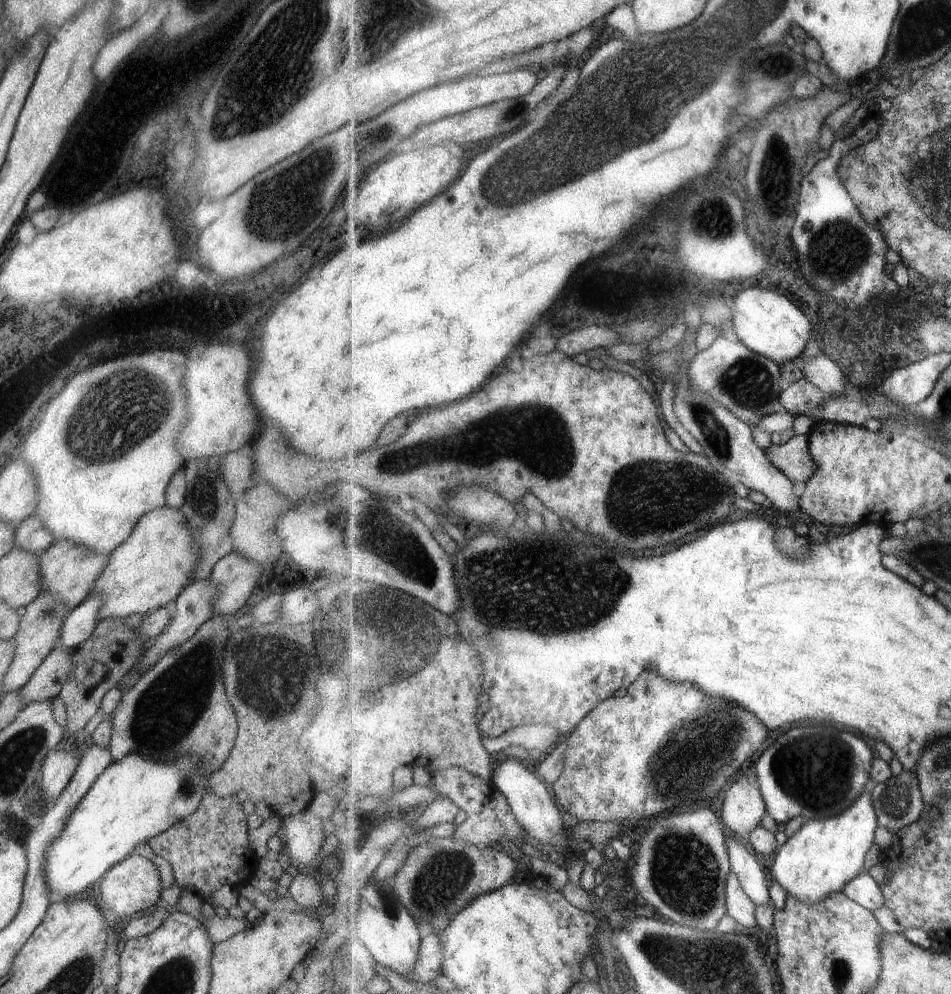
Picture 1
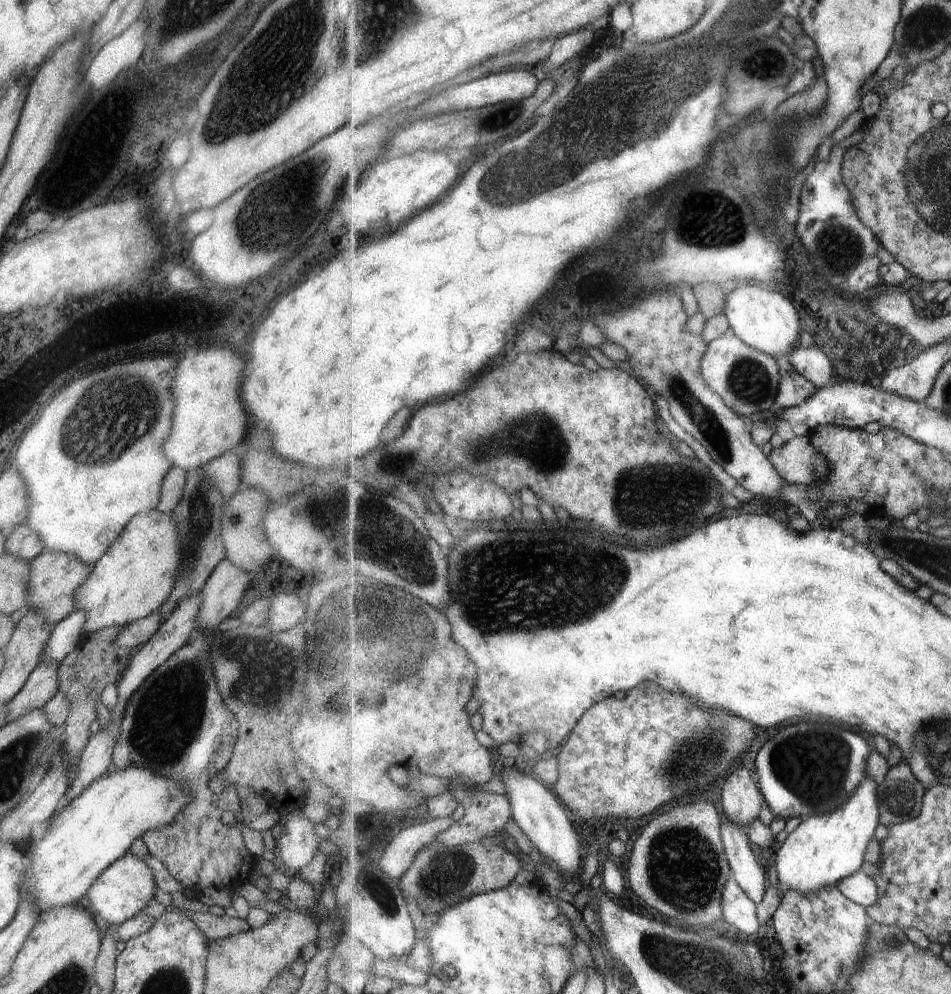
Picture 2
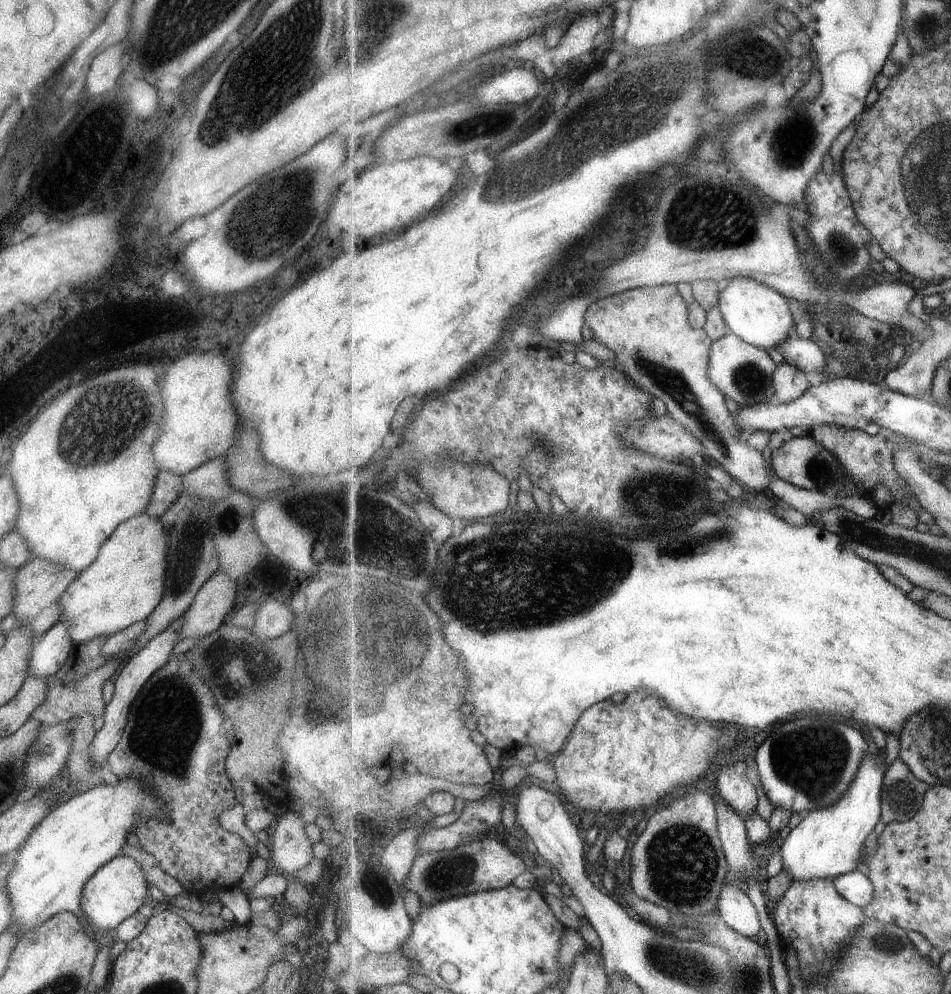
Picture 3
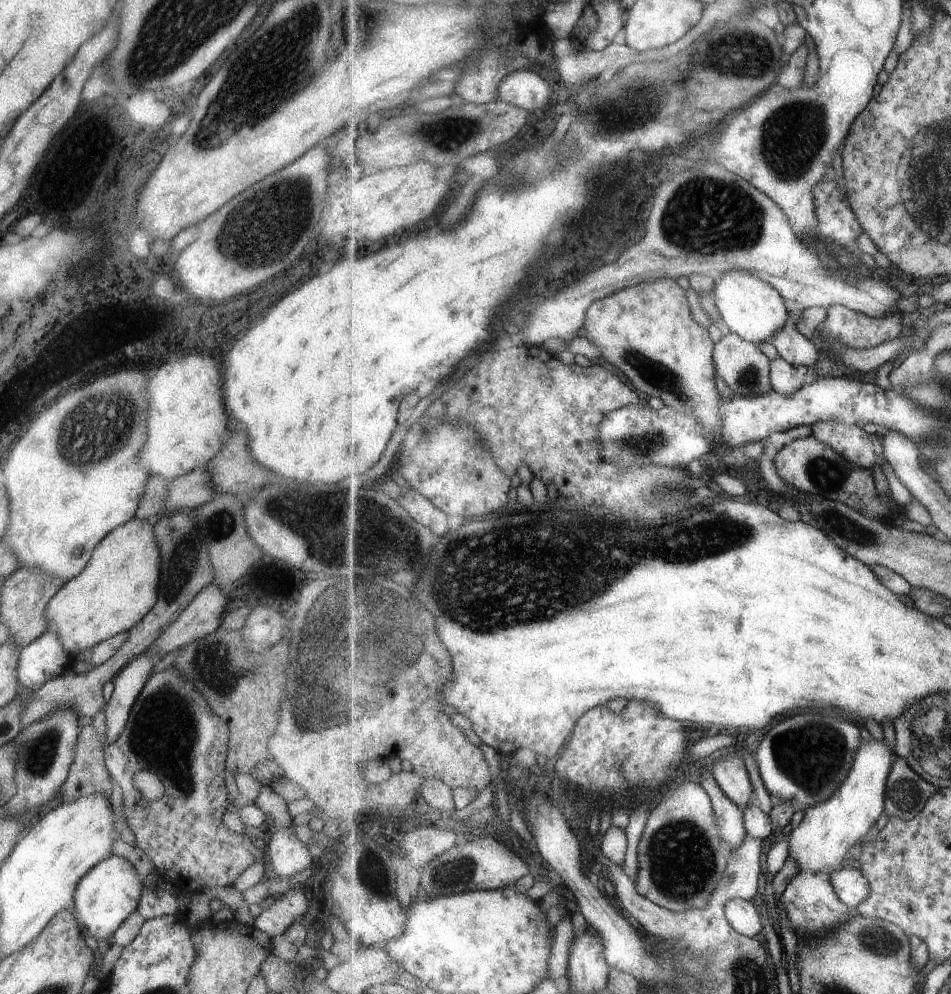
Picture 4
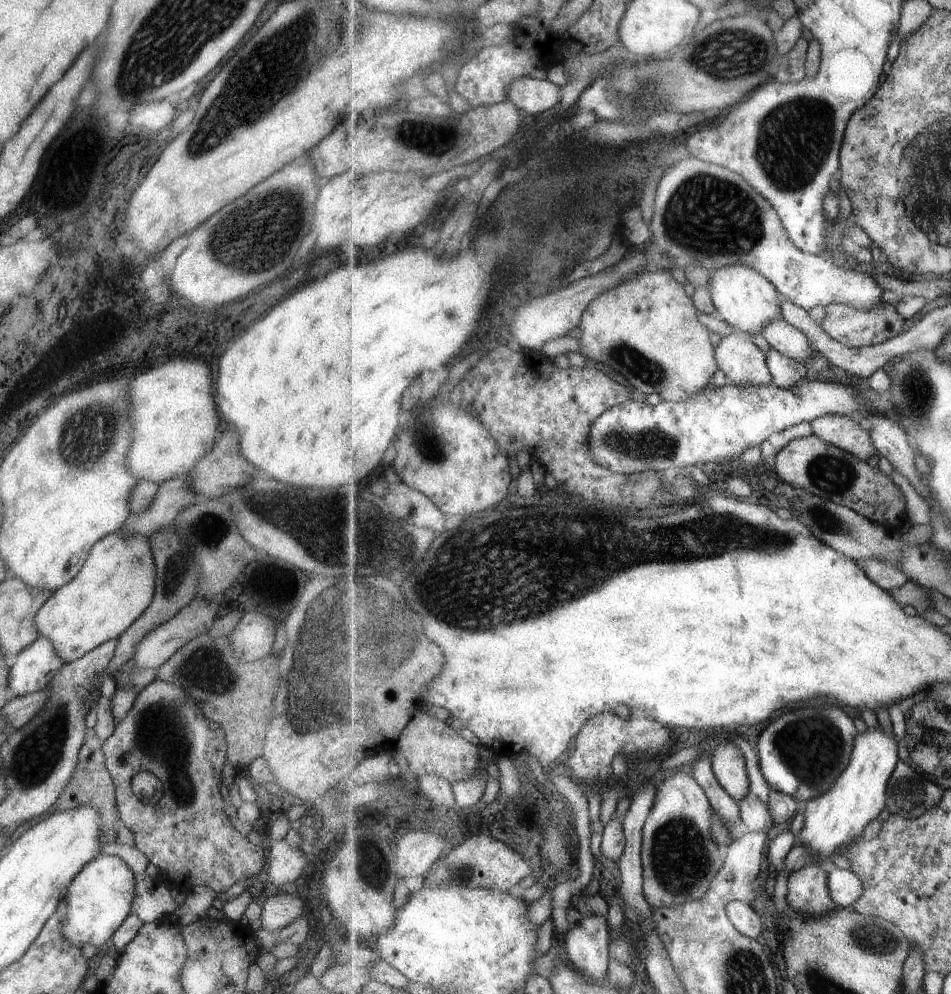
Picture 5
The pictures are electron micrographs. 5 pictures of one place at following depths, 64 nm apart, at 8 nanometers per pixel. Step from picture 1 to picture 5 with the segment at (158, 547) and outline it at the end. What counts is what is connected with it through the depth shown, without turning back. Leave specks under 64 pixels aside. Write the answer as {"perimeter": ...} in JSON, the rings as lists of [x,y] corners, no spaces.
{"perimeter":[[[115,531],[91,545],[83,566],[67,584],[60,586],[35,613],[34,623],[41,637],[48,638],[64,663],[83,656],[102,642],[118,638],[151,604],[154,591],[154,558],[151,540],[145,535]]]}

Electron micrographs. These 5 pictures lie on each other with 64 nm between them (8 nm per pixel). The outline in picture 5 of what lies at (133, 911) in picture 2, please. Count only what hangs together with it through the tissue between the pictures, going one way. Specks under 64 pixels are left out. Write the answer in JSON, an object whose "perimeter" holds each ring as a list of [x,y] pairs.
{"perimeter":[[[97,855],[95,859],[83,866],[67,886],[64,896],[63,904],[66,906],[66,919],[62,922],[61,929],[64,939],[80,947],[85,942],[93,944],[96,948],[103,943],[109,944],[109,939],[113,936],[115,929],[119,928],[122,920],[130,913],[134,895],[134,876],[129,866],[115,855]]]}

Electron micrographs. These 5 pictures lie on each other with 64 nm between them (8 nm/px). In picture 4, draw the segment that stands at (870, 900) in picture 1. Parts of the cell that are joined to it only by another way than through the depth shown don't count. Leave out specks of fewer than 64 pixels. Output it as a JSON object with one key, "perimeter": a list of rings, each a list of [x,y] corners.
{"perimeter":[[[852,866],[845,867],[841,871],[833,872],[831,876],[839,898],[855,910],[871,894],[870,880],[859,869],[854,869]]]}

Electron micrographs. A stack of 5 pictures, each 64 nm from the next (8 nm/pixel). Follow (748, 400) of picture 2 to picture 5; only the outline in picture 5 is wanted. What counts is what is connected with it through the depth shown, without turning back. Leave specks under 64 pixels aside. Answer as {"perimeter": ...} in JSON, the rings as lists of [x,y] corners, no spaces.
{"perimeter":[[[734,330],[722,337],[716,347],[718,368],[736,385],[766,387],[773,384],[772,372],[767,355],[749,338]]]}

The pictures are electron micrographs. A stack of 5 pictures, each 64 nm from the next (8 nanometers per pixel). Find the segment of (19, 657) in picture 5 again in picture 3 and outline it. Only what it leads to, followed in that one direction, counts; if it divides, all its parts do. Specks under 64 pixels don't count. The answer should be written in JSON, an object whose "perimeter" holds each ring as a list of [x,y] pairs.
{"perimeter":[[[57,621],[50,629],[32,642],[29,653],[28,675],[49,678],[74,650],[68,635],[68,624]]]}

